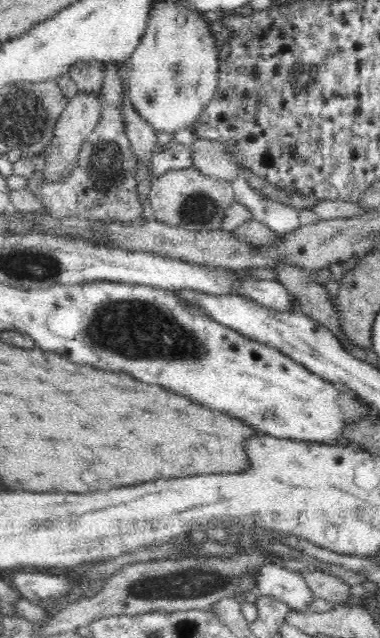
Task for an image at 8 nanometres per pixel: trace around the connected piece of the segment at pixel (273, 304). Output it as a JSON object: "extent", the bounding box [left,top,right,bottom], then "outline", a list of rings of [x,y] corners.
{"extent":[233,277,295,312],"outline":[[[243,277],[233,288],[239,296],[247,296],[263,307],[281,312],[295,312],[295,298],[277,281],[257,281],[252,277]]]}

